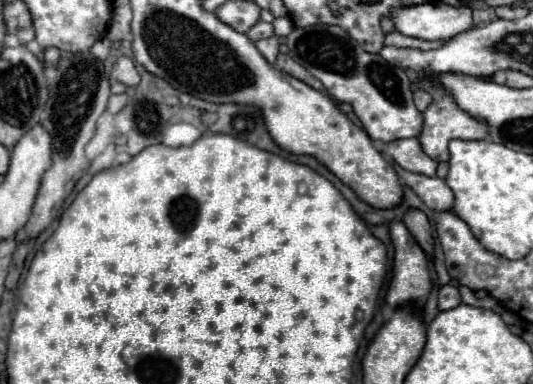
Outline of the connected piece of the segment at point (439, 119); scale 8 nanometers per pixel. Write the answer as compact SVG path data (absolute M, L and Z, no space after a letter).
M444 94L440 98L436 98L430 108L424 112L424 128L418 136L422 150L436 162L446 162L448 160L448 142L454 138L460 140L480 140L486 136L486 126L482 126L482 122L470 118L466 112L458 110L458 106L454 106L454 100Z

